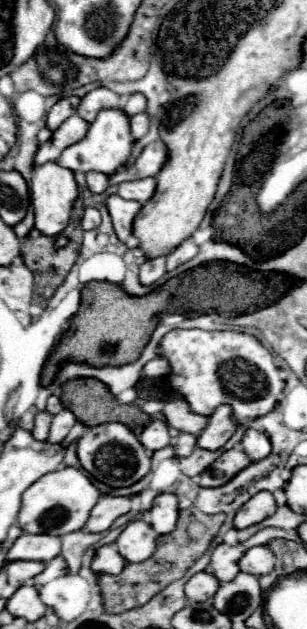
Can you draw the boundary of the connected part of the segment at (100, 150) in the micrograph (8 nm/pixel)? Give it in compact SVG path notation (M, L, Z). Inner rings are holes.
M102 109L96 121L90 125L88 135L82 141L64 149L58 163L72 171L84 171L84 173L102 171L106 175L114 175L130 159L132 145L134 145L134 137L130 131L130 115L122 109Z

